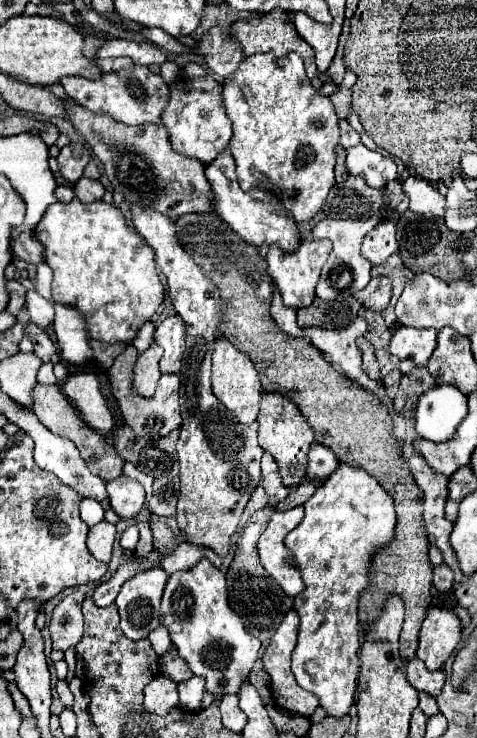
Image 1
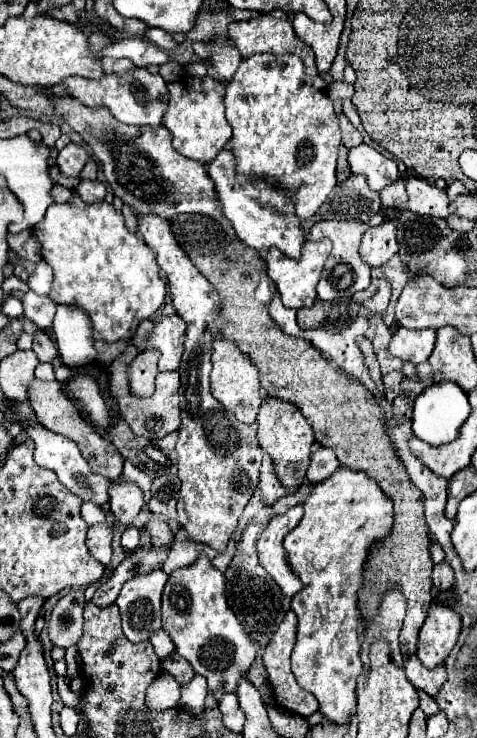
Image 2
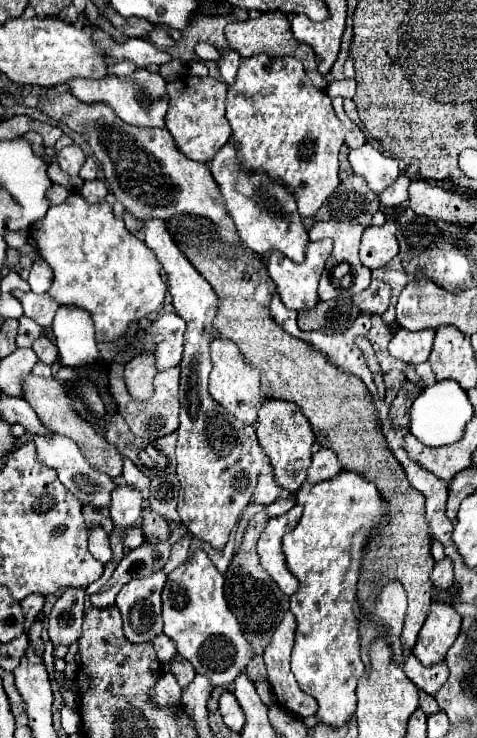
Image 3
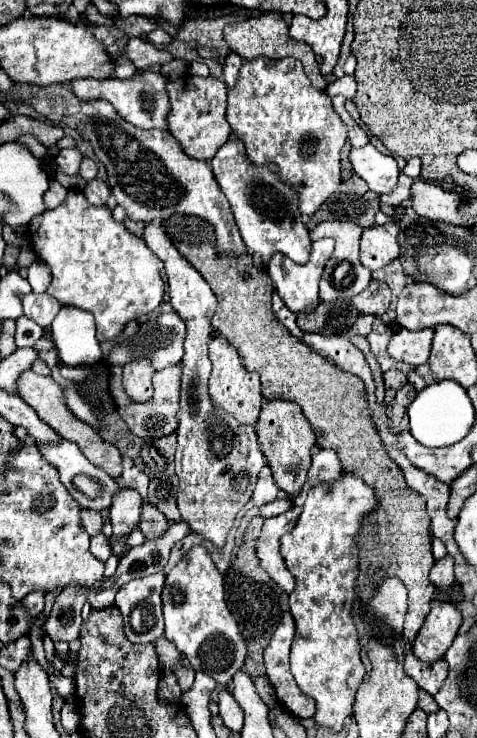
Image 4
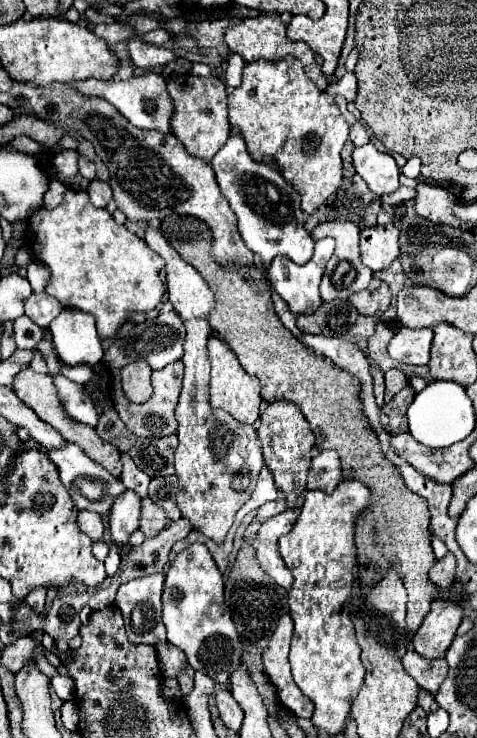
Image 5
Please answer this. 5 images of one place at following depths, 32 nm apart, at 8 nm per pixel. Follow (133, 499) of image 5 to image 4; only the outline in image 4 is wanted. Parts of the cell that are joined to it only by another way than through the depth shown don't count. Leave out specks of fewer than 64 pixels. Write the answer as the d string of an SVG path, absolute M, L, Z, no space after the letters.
M124 488L120 490L120 494L114 496L110 506L110 524L114 540L126 540L128 534L138 528L140 508L142 498L138 492L132 492L130 488Z

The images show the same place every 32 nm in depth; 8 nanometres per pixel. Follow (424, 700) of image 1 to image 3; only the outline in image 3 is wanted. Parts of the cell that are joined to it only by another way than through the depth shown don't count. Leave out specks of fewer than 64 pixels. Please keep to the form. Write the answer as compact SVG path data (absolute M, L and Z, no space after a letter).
M420 690L420 708L424 710L424 714L426 714L426 716L434 714L436 710L440 710L440 708L438 708L438 704L436 704L436 700L434 700L434 696L426 694L424 690Z

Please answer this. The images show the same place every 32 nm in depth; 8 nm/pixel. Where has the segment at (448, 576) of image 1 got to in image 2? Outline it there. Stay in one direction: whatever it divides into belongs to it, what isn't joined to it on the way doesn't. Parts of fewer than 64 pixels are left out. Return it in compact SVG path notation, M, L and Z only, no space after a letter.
M444 560L440 564L434 566L434 572L432 572L432 582L438 590L448 590L454 582L454 572L450 568L450 564Z

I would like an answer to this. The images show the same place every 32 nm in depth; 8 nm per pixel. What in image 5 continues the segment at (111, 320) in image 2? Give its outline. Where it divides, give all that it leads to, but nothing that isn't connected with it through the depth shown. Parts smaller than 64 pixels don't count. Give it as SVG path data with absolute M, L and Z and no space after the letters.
M66 188L64 200L56 208L40 208L36 214L32 214L28 220L26 240L34 258L46 264L50 270L46 292L54 296L64 308L78 308L92 314L96 318L100 338L114 336L114 332L120 328L120 324L124 324L130 312L154 310L162 300L164 284L160 280L160 270L164 268L164 260L156 256L156 252L150 250L142 238L132 234L126 226L116 224L104 208L96 208L90 202L88 192L84 190Z

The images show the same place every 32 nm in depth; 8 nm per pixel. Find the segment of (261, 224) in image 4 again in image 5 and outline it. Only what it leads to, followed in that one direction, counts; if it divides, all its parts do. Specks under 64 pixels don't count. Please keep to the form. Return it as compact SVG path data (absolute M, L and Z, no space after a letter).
M232 130L228 142L210 160L210 164L224 198L230 202L230 208L238 218L240 236L244 244L260 258L262 268L268 268L276 256L286 256L296 264L304 264L312 258L314 240L304 230L300 194L280 176L276 162L268 164L252 160L240 132Z

